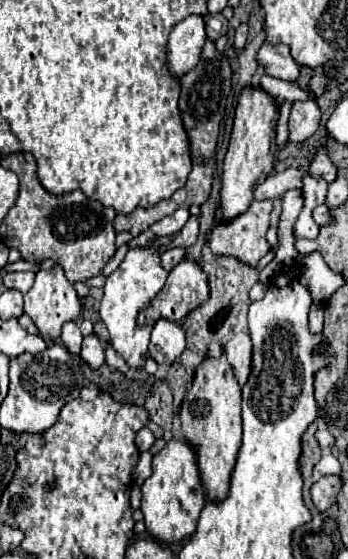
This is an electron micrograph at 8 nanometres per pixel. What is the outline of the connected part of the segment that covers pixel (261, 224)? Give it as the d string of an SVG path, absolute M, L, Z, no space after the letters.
M262 200L262 202L252 202L252 206L240 214L236 218L232 218L229 222L216 222L208 236L206 236L206 246L212 250L212 254L232 254L236 258L240 258L242 262L256 266L258 260L262 256L266 256L268 252L272 252L274 248L268 244L266 240L266 232L268 232L268 220L270 220L270 212L272 212L272 200Z

